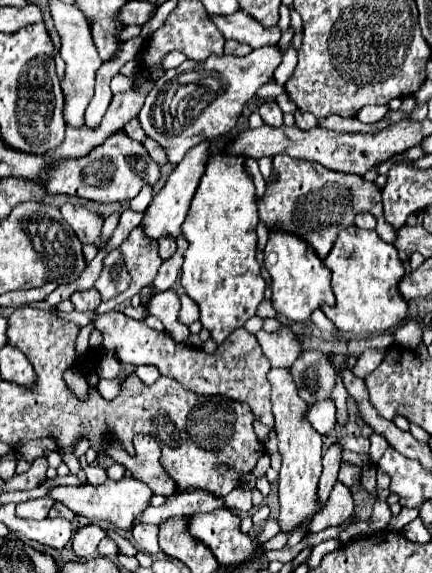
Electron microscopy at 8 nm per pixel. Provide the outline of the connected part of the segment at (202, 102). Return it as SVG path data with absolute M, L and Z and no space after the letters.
M275 45L253 49L251 55L245 57L211 55L207 61L185 61L157 79L139 113L141 127L149 137L161 143L169 161L177 165L185 151L203 139L217 139L231 133L243 105L273 77L279 63L281 53Z

